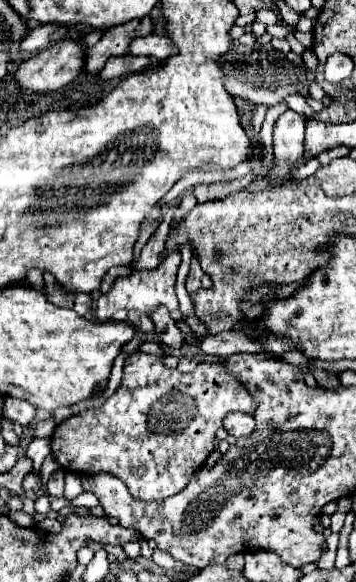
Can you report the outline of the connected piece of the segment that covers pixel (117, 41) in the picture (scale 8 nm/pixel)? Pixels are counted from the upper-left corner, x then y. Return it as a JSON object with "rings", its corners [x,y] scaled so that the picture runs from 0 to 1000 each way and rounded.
{"rings":[[[404,27],[404,31],[382,31],[371,38],[331,41],[331,45],[292,52],[287,69],[270,79],[247,82],[242,120],[253,127],[275,127],[309,96],[360,93],[360,79],[371,65],[427,58],[427,48],[433,48],[433,34],[421,27]]]}

